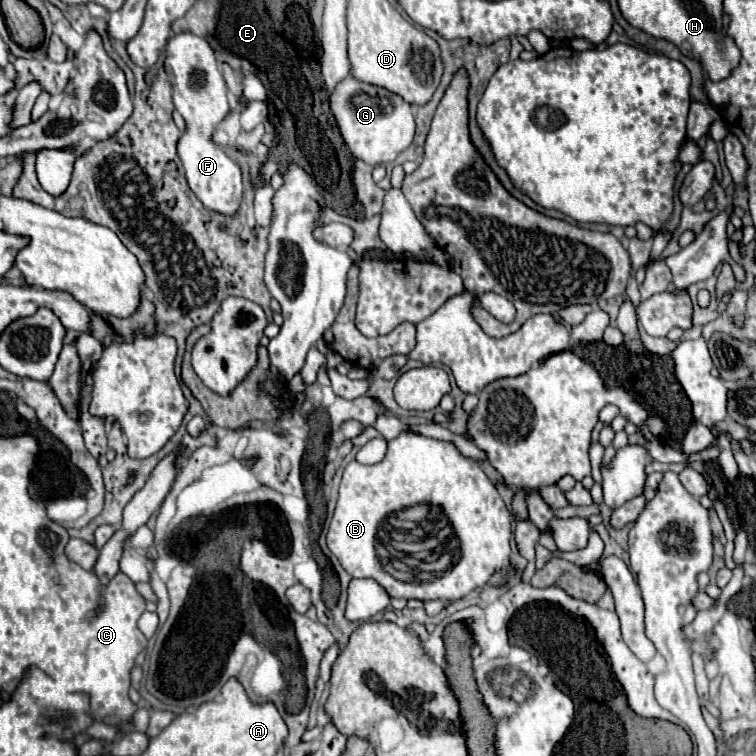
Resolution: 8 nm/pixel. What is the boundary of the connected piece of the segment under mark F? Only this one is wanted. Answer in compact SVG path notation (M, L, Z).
M174 34L168 44L166 74L174 88L174 106L186 122L186 130L178 140L178 156L186 170L186 182L194 196L204 204L206 210L214 210L224 216L234 216L240 210L244 184L240 166L226 154L226 150L212 142L214 130L224 122L230 112L228 88L222 78L222 70L214 58L210 44L194 34Z

